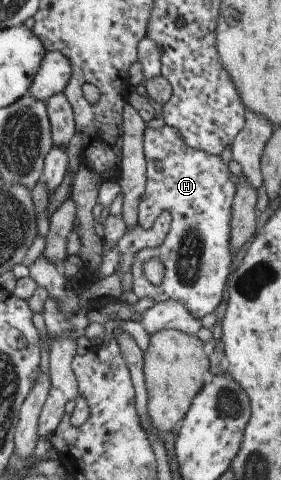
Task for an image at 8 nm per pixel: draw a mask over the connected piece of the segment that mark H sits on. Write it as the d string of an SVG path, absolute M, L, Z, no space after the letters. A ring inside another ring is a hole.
M163 126L159 129L147 128L144 138L148 182L139 206L139 224L149 229L158 215L166 211L171 216L171 227L167 230L167 237L157 249L143 250L143 253L139 253L139 257L135 257L135 265L132 265L132 274L135 275L135 293L141 299L152 297L155 303L165 300L178 301L196 318L201 319L219 305L223 288L226 287L232 255L229 245L230 207L236 187L229 180L231 173L228 164L223 163L219 156L188 146L177 128L171 126ZM152 258L158 259L164 267L164 276L159 285L153 285L144 270L144 264Z

